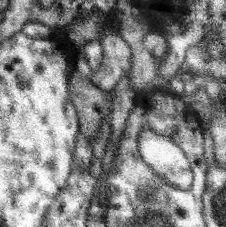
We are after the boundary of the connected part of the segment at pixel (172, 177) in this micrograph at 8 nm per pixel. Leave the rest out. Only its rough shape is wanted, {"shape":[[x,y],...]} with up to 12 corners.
{"shape":[[144,130],[141,159],[182,190],[193,183],[185,153],[170,139]]}

